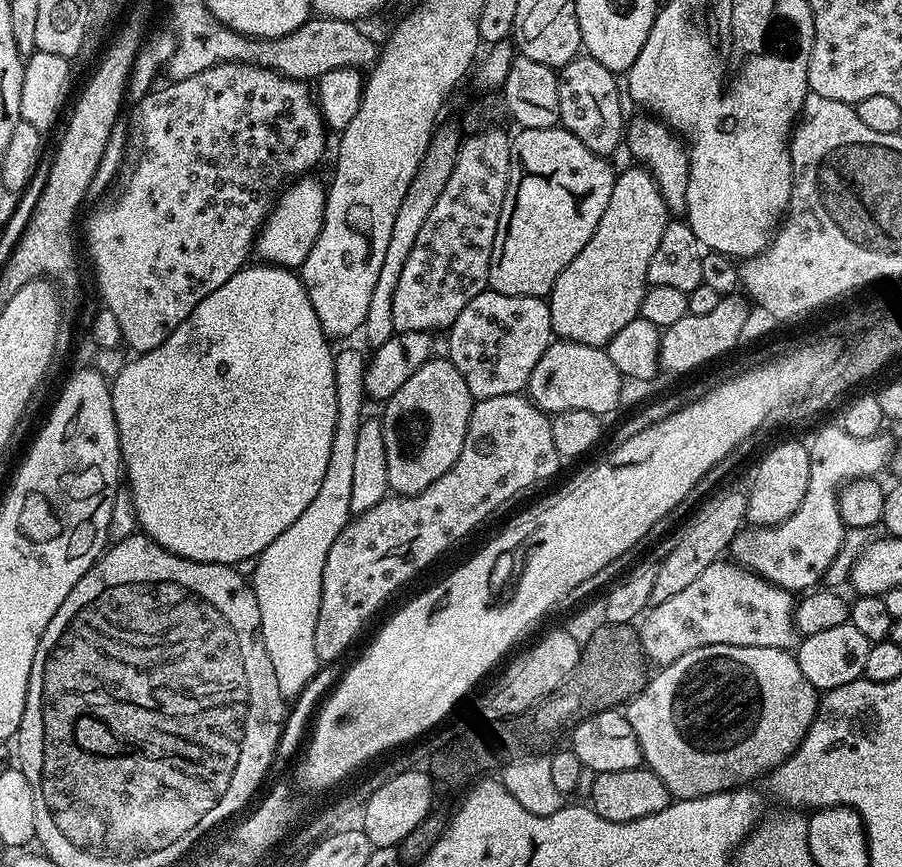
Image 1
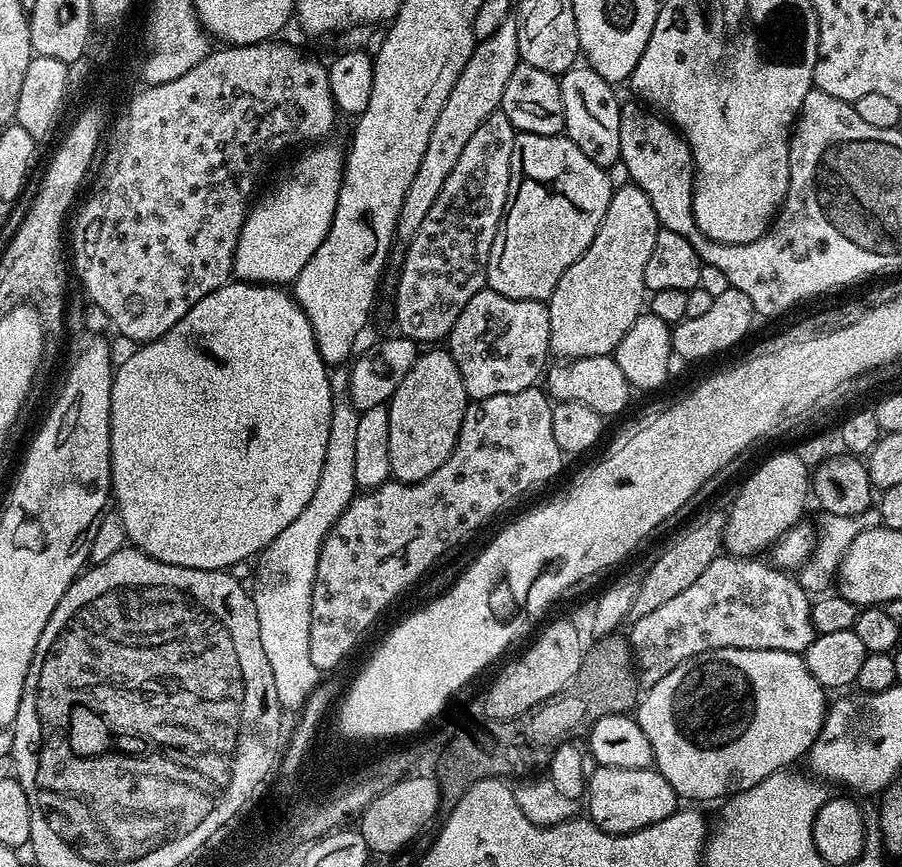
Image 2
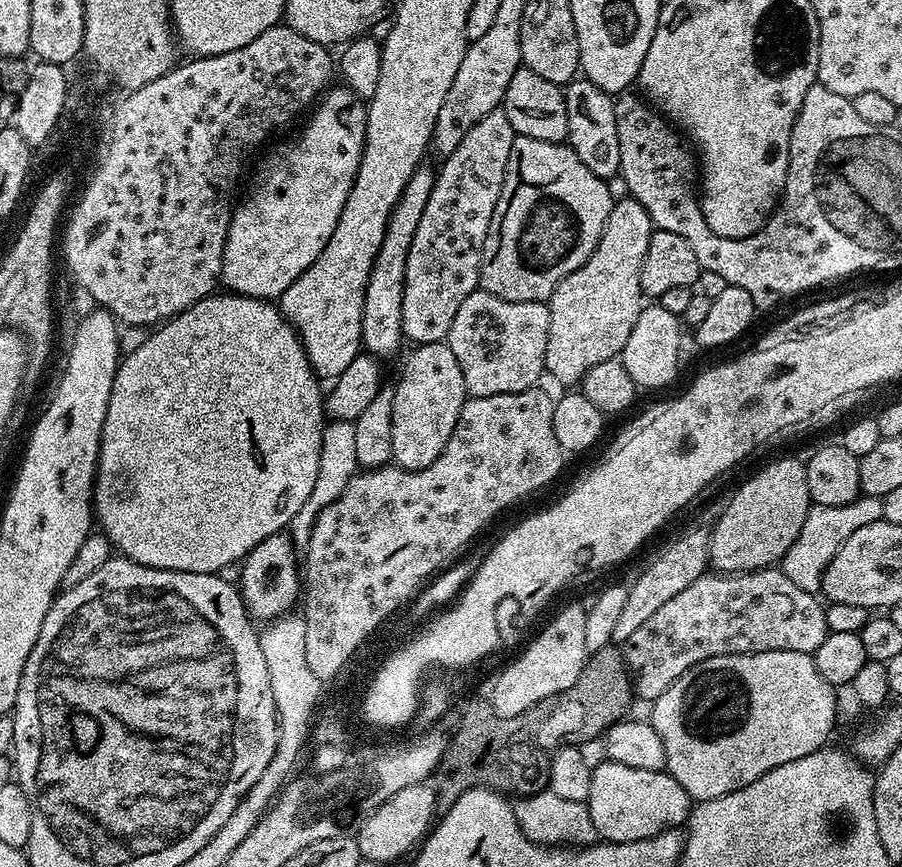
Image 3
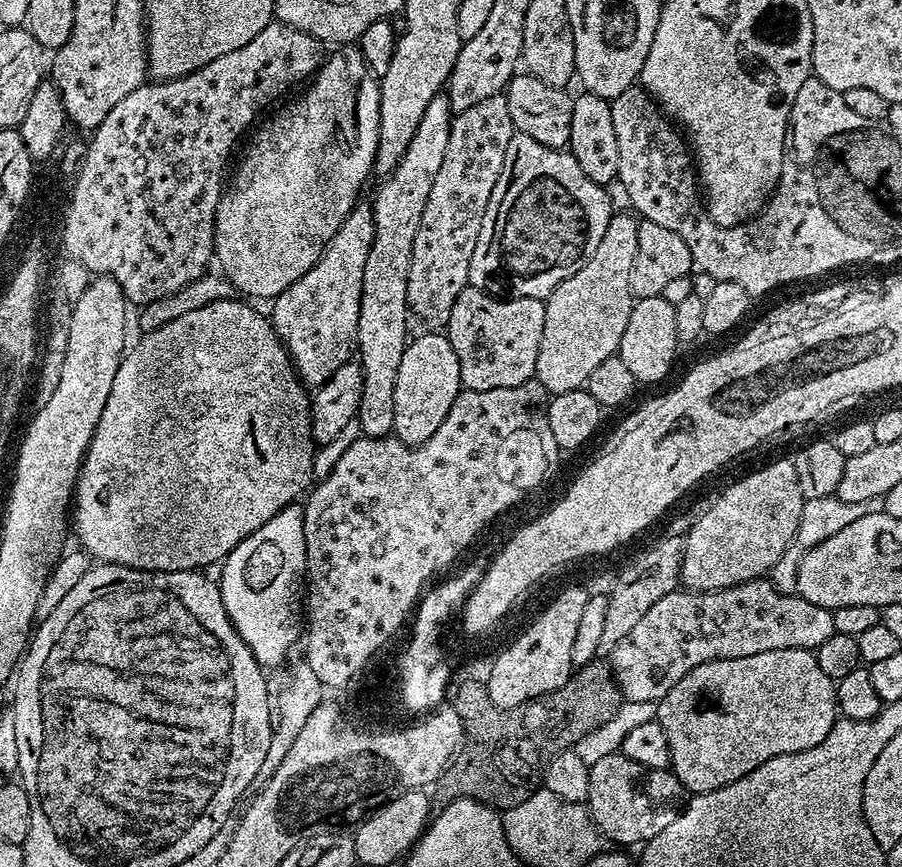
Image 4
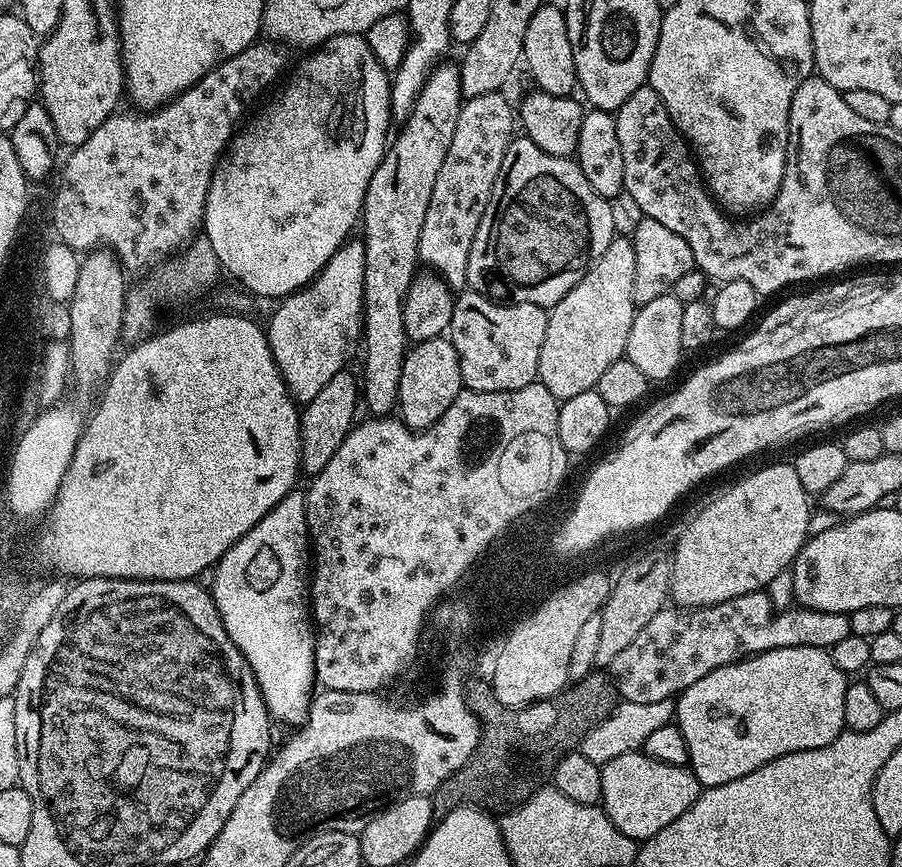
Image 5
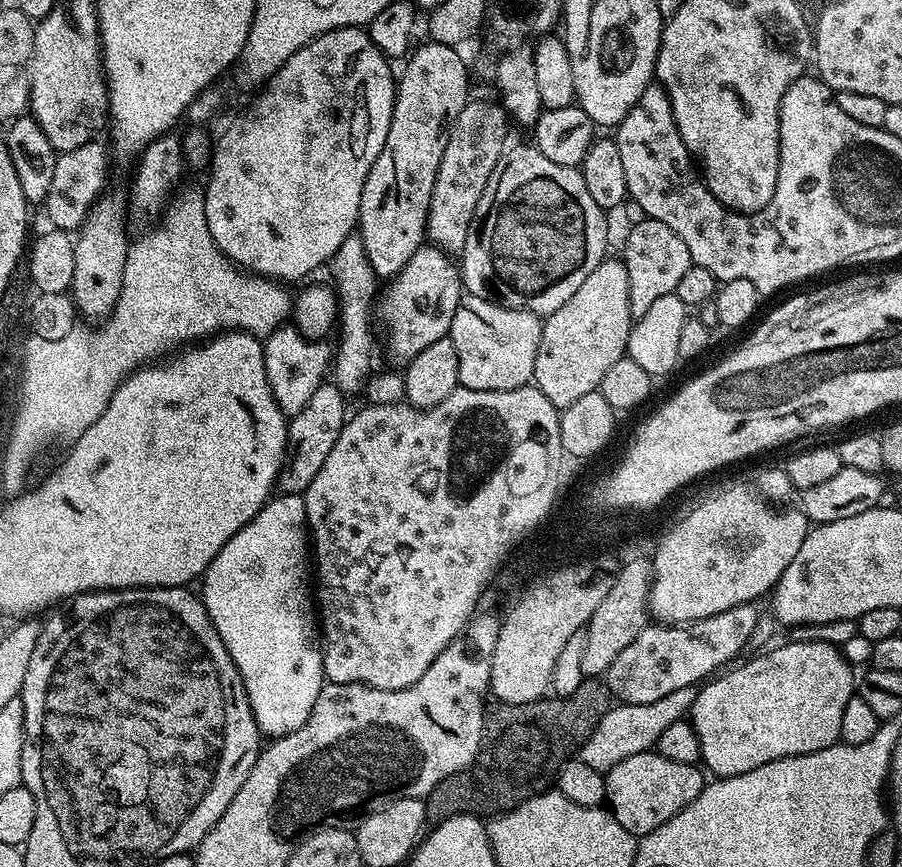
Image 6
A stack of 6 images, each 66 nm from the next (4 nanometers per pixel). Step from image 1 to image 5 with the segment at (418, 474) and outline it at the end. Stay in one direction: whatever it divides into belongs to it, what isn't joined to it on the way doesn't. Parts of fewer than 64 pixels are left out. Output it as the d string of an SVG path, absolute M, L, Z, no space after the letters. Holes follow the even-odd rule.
M443 335L432 340L417 340L405 351L402 362L402 378L398 386L398 416L408 428L417 430L430 427L458 398L462 391L460 363L451 339Z

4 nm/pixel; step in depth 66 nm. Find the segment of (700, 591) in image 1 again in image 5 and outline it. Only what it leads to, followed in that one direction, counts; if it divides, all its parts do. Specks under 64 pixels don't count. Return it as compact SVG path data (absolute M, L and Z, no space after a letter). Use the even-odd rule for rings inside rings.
M767 591L738 594L730 602L718 602L709 608L660 608L610 665L619 699L650 703L675 698L694 686L698 678L706 678L710 670L736 664L757 652L794 646L830 650L842 638L852 635L848 616L843 612L815 612L791 606L775 616L768 595Z

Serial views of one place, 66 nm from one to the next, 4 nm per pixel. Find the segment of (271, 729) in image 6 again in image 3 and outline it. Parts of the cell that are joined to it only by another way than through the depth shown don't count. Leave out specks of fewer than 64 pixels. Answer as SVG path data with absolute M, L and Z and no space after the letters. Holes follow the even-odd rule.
M277 534L266 538L262 542L258 542L258 546L254 546L254 550L244 557L240 568L240 580L238 579L238 587L240 596L244 600L244 604L248 608L248 615L253 621L273 622L283 616L289 615L293 611L292 608L297 607L298 601L302 596L302 572L298 567L298 556L296 560L297 545L288 534Z

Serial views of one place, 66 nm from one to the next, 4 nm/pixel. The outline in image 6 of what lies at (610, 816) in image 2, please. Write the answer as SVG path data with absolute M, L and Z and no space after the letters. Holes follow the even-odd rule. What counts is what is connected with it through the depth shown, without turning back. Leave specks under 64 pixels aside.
M655 750L634 754L606 773L606 807L630 834L639 838L650 834L650 830L658 830L662 822L670 822L678 810L690 806L704 789L706 776L703 775L697 765L674 762Z

